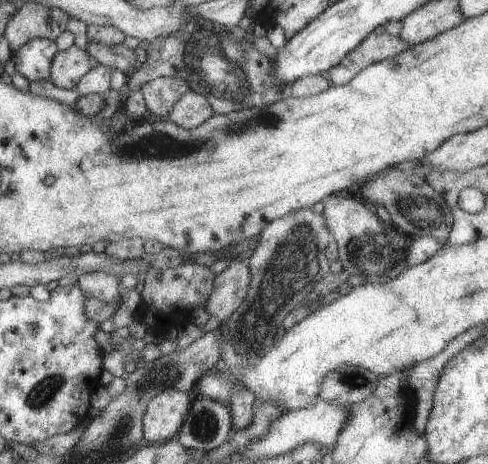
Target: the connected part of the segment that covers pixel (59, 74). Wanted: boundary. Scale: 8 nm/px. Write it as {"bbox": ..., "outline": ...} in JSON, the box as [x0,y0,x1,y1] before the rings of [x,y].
{"bbox":[49,45,96,90],"outline":[[[71,45],[64,51],[57,51],[52,58],[51,74],[49,80],[57,88],[67,90],[75,88],[76,84],[89,72],[96,62],[87,51]]]}

